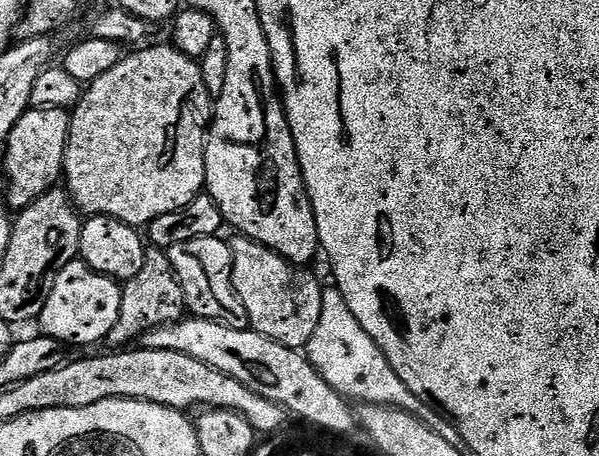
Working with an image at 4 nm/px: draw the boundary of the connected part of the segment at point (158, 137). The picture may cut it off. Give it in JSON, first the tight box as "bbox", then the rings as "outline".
{"bbox":[62,46,214,230],"outline":[[[144,46],[139,50],[129,51],[132,53],[125,60],[118,61],[113,68],[105,67],[100,73],[98,82],[87,85],[86,91],[80,97],[79,104],[71,109],[72,122],[62,177],[68,195],[71,196],[85,217],[109,216],[110,218],[118,218],[118,222],[126,222],[131,228],[137,230],[152,224],[154,218],[162,218],[162,214],[174,214],[174,210],[182,210],[182,206],[190,206],[190,202],[194,202],[194,198],[205,191],[206,158],[204,155],[206,154],[208,133],[212,127],[214,115],[214,98],[210,94],[210,90],[206,88],[206,78],[199,63],[193,57],[182,54],[174,46],[168,46],[168,48],[148,47]]]}

